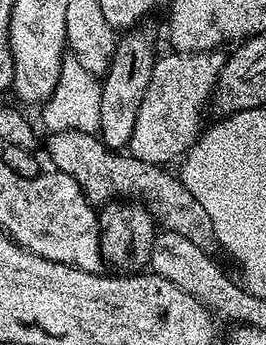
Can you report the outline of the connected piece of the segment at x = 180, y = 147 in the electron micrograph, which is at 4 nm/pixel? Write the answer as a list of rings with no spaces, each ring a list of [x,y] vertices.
[[[219,49],[170,54],[156,58],[153,81],[149,81],[145,101],[141,101],[141,113],[137,113],[137,125],[133,125],[129,154],[146,163],[171,165],[167,163],[182,160],[191,150],[201,134],[203,110],[212,102],[215,82],[225,60],[224,52]]]

